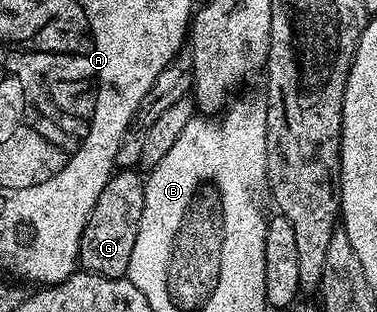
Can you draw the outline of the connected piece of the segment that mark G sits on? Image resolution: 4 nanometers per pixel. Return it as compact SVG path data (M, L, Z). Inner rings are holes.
M137 168L118 169L104 183L104 191L100 191L100 199L96 199L80 239L78 263L85 272L101 277L126 277L132 247L136 247L136 231L140 231L140 215L144 215L145 190L143 174Z

